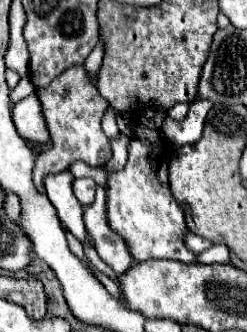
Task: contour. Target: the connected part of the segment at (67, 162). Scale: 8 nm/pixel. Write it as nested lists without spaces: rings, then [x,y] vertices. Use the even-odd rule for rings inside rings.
[[[84,65],[66,69],[56,81],[46,85],[44,89],[36,91],[40,103],[42,103],[42,113],[48,125],[50,133],[50,149],[44,149],[42,155],[38,157],[32,179],[34,187],[44,193],[44,177],[50,173],[62,173],[66,171],[74,161],[84,161],[90,167],[100,167],[106,165],[112,157],[110,141],[106,139],[100,121],[104,113],[110,109],[108,101],[96,93],[96,77],[88,75]]]

